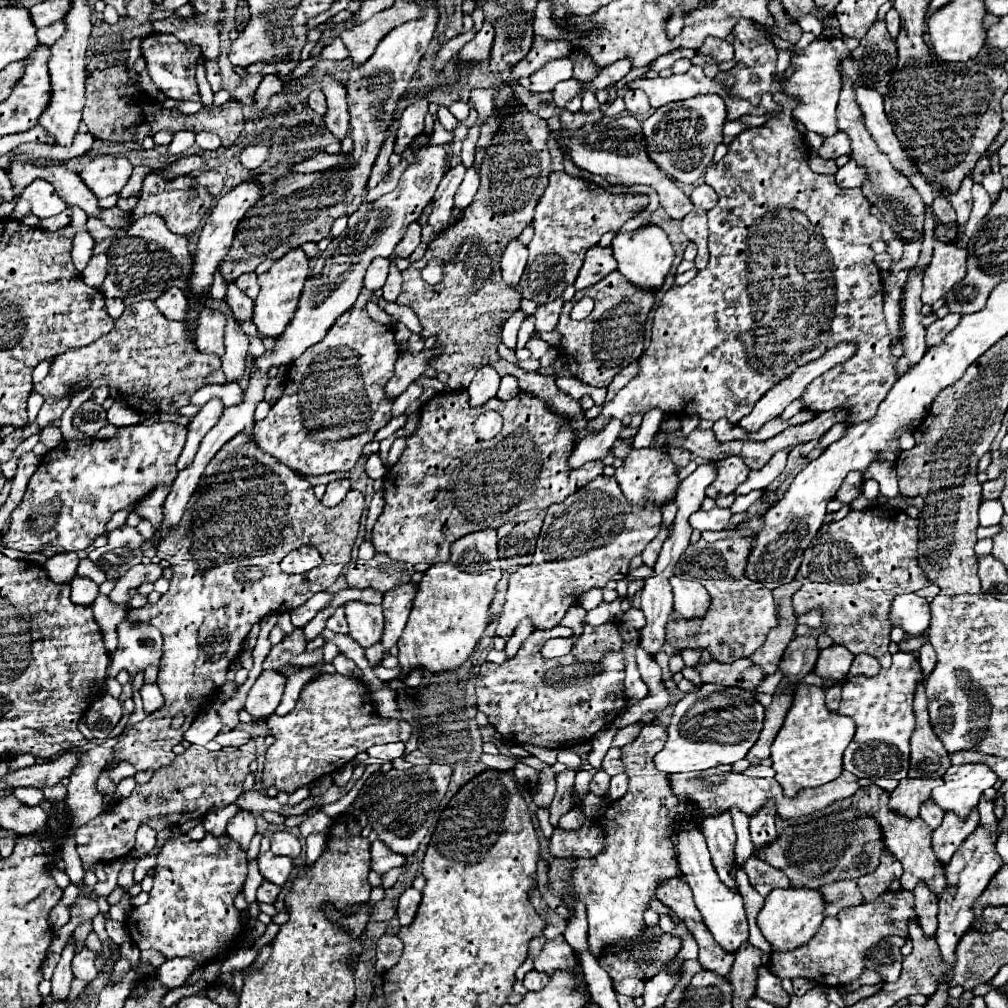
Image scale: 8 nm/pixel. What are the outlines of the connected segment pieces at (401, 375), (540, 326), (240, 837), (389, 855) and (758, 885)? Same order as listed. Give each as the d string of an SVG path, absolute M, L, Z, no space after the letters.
M426 350L426 352L420 352L418 356L412 356L410 352L402 352L398 362L396 362L396 370L394 370L394 376L390 378L390 382L386 382L384 390L386 390L386 396L392 400L396 396L400 396L418 376L424 374L430 358L436 354L438 350Z
M556 298L554 302L546 302L546 304L540 304L538 310L536 310L536 332L552 332L558 324L558 318L560 318L560 312L562 312L562 298Z
M240 810L230 822L228 822L228 836L234 838L242 850L248 850L252 836L256 834L256 826L254 826L254 816L246 810Z
M380 840L372 842L370 854L372 854L372 870L374 870L376 874L380 874L380 876L386 874L390 868L402 866L402 864L406 862L404 856L396 854L396 852L392 852L392 850L388 850L388 848L384 846L384 842L380 842Z
M750 856L744 864L744 870L750 878L750 884L762 896L768 896L772 888L788 888L790 886L790 880L786 878L786 874L782 874L782 870L774 870L774 866L770 866L768 862L762 862L762 858Z

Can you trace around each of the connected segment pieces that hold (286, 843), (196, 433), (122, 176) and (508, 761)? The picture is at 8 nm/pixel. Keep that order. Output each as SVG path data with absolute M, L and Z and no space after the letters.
M274 832L270 836L272 842L272 852L278 856L288 856L288 858L298 858L300 854L300 840L292 832Z
M212 398L210 402L206 402L200 412L190 420L188 424L188 438L186 438L186 444L184 444L184 450L182 454L178 456L178 462L176 462L176 468L178 470L184 470L192 460L194 460L194 454L198 450L198 444L200 440L204 438L204 434L218 422L218 418L222 416L224 412L224 406L218 398Z
M100 156L92 160L82 172L80 178L84 184L98 196L106 198L118 194L132 174L132 164L122 156Z
M482 754L480 756L480 762L488 768L498 768L498 770L510 770L514 764L516 764L516 758L512 756L504 756L504 754Z

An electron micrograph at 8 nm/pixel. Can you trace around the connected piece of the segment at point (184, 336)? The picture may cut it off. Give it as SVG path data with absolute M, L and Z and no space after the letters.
M140 300L128 304L110 334L98 338L98 342L54 356L48 376L34 384L34 390L48 400L72 396L92 384L104 382L108 388L118 390L120 400L134 412L152 416L176 412L190 404L192 392L200 388L212 372L220 370L220 366L222 362L216 354L202 354L194 346L186 320L168 320L152 300Z

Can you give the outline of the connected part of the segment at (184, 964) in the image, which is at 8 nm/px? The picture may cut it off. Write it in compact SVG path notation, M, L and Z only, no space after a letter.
M174 958L166 960L162 966L158 966L150 976L162 982L166 988L178 988L186 982L186 978L196 970L196 962L190 958Z

